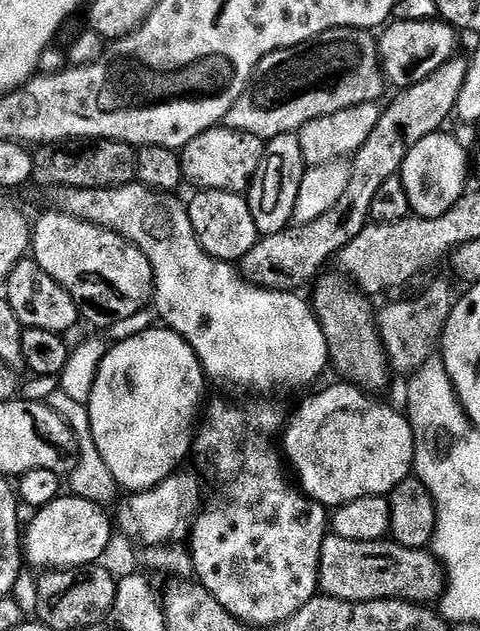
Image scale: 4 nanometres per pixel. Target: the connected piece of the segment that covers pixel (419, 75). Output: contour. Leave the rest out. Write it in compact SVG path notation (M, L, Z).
M393 20L384 27L383 33L379 38L381 65L386 79L392 85L394 82L397 88L414 86L419 80L427 80L431 72L435 72L459 54L457 50L459 31L457 27L449 25L444 20L423 22Z

